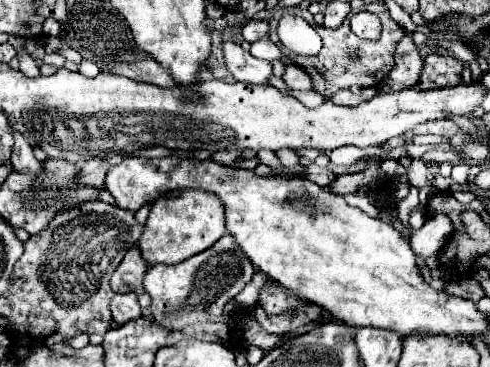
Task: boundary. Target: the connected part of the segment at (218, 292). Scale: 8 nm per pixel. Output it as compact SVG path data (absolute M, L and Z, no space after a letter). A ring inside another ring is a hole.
M225 234L209 250L203 250L201 254L187 258L181 264L151 266L145 274L143 288L151 296L151 316L157 322L165 322L165 326L179 328L203 320L205 322L227 320L227 316L223 316L223 306L245 288L253 274L255 268L249 262L249 258L237 246L235 238Z

